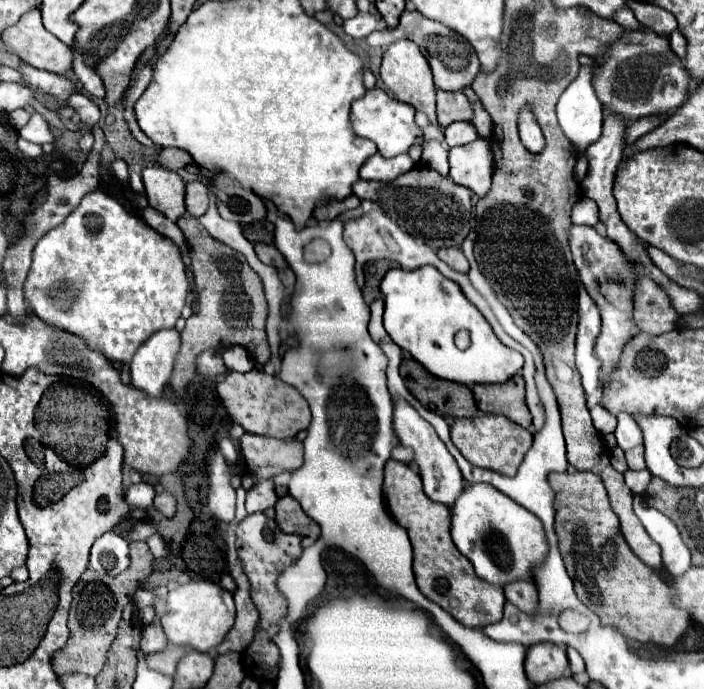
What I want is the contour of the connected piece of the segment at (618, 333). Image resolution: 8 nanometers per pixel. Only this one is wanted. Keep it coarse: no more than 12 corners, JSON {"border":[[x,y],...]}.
{"border":[[572,225],[568,243],[600,307],[596,355],[606,383],[632,339],[640,275],[616,243]]}

